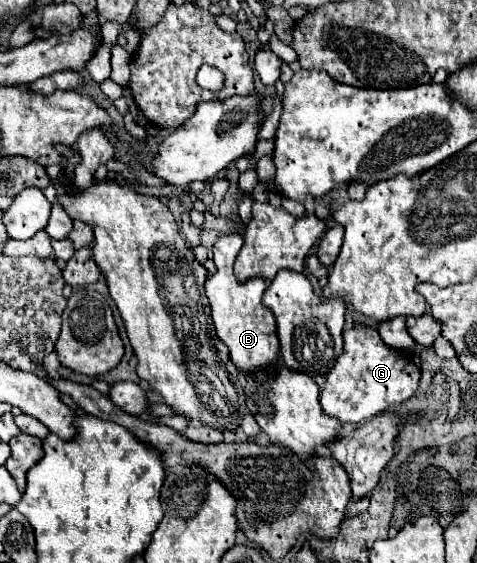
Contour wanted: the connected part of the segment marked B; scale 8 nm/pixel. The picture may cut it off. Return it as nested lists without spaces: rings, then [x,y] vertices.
[[[228,234],[220,236],[212,248],[214,252],[214,264],[218,272],[214,276],[208,276],[204,284],[204,292],[210,302],[210,316],[216,328],[216,336],[220,342],[228,346],[228,356],[236,364],[238,372],[252,374],[256,370],[266,370],[270,376],[276,374],[278,368],[278,356],[280,356],[280,342],[276,334],[276,320],[274,314],[262,306],[262,294],[266,290],[264,280],[248,280],[244,284],[238,284],[238,278],[234,276],[234,260],[242,248],[242,236],[240,234]]]

